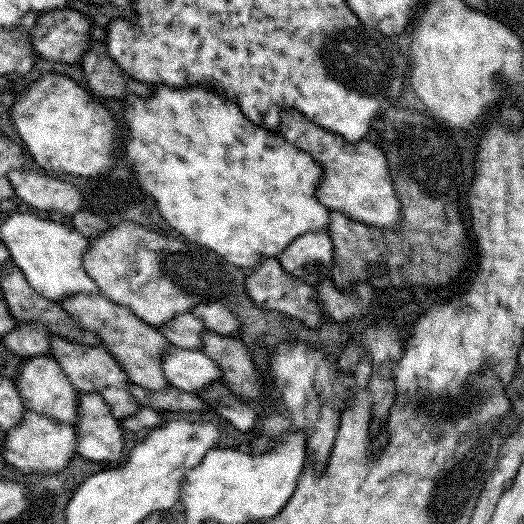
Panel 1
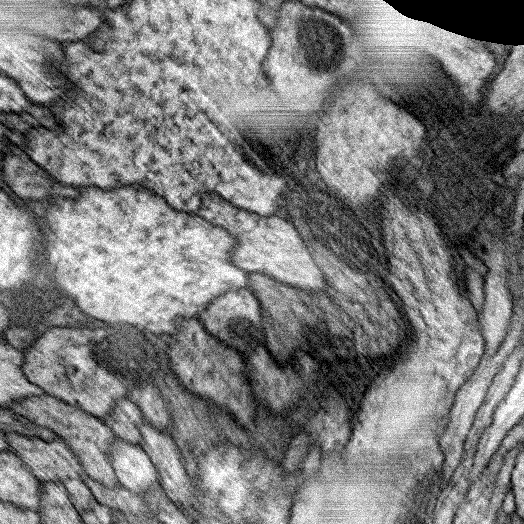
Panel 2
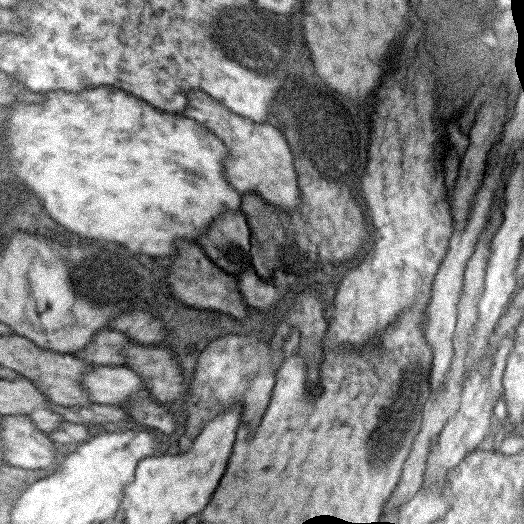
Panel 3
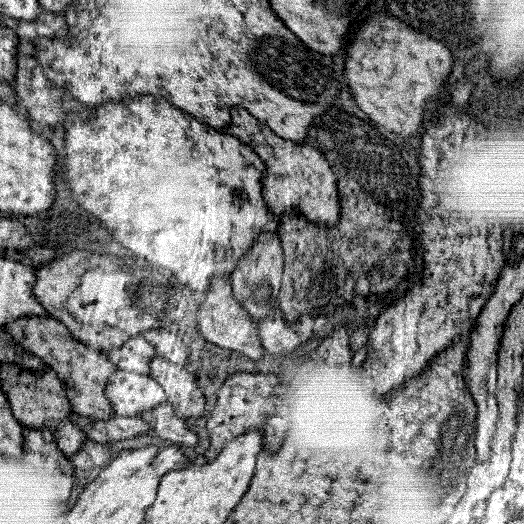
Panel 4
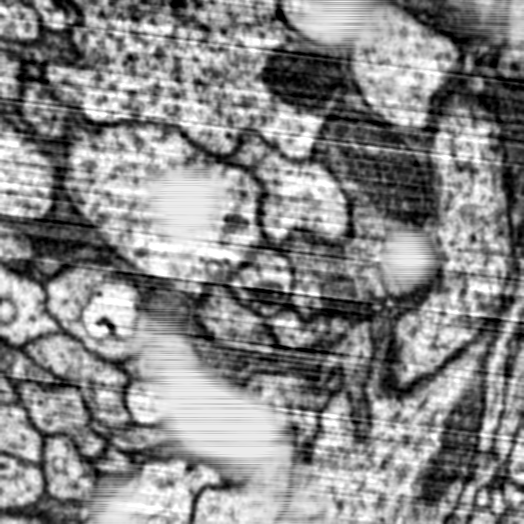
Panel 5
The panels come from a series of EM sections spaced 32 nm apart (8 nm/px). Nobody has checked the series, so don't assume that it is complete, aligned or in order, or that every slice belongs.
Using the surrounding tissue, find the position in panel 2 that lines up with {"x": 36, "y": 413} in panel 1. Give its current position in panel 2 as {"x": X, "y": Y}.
{"x": 2, "y": 503}

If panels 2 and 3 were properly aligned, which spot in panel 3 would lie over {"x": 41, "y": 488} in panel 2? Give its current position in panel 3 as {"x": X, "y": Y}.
{"x": 5, "y": 422}

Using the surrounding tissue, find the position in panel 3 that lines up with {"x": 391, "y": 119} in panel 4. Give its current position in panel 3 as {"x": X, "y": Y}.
{"x": 347, "y": 79}

